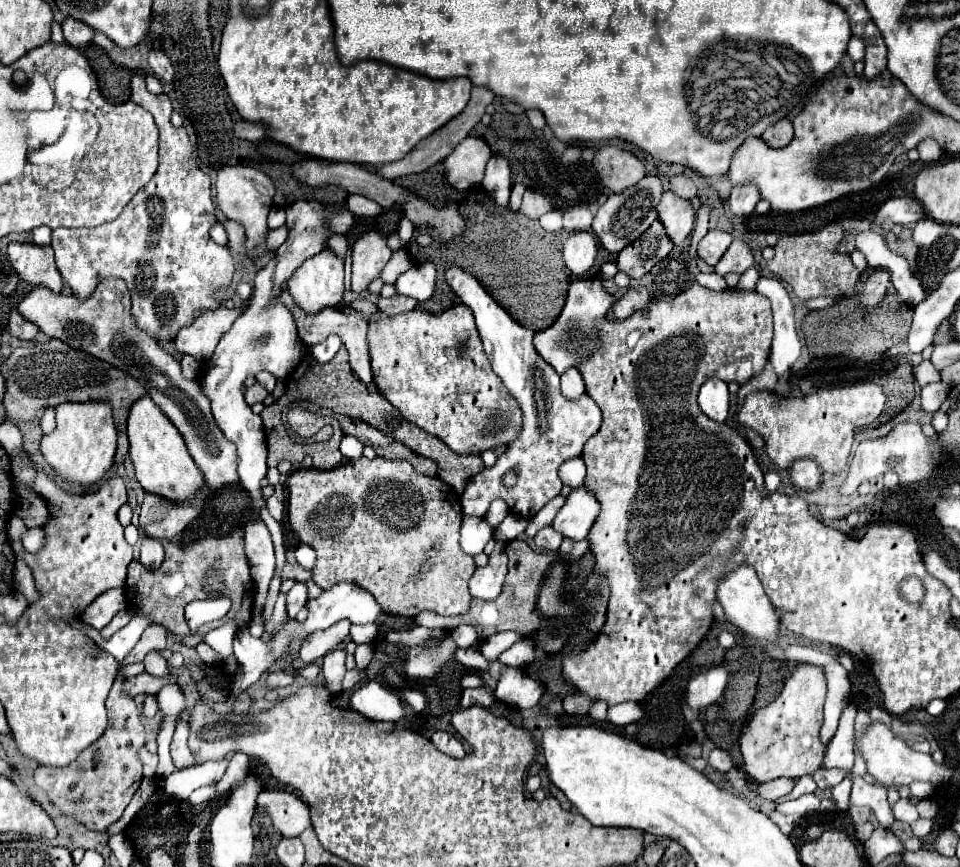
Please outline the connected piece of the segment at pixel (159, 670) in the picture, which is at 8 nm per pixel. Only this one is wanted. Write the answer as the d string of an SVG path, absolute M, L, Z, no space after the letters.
M157 651L147 655L147 659L145 659L145 671L149 675L153 675L153 677L167 677L169 675L169 667L167 667L165 659L157 655Z

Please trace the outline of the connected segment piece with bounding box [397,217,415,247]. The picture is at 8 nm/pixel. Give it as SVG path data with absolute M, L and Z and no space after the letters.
M403 217L401 221L399 221L399 227L397 227L397 231L399 231L399 235L401 235L401 241L403 241L403 247L407 247L407 241L413 237L413 223L407 219L407 217Z

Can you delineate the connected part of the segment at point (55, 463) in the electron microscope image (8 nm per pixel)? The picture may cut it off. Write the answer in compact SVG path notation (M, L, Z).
M63 403L57 405L57 427L41 439L41 451L51 469L71 485L95 485L113 465L117 431L111 407L105 403Z

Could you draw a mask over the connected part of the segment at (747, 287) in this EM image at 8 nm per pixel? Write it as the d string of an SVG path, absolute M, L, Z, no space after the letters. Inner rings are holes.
M745 271L737 283L737 289L741 291L755 291L755 283L759 279L759 273L757 271Z

